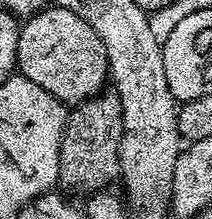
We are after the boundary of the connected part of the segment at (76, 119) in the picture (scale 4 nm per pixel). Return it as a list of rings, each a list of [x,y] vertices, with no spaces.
[[[101,91],[75,106],[62,131],[58,155],[59,188],[72,195],[91,195],[107,190],[111,186],[108,184],[120,177],[119,144],[122,137],[122,104],[116,92]]]

